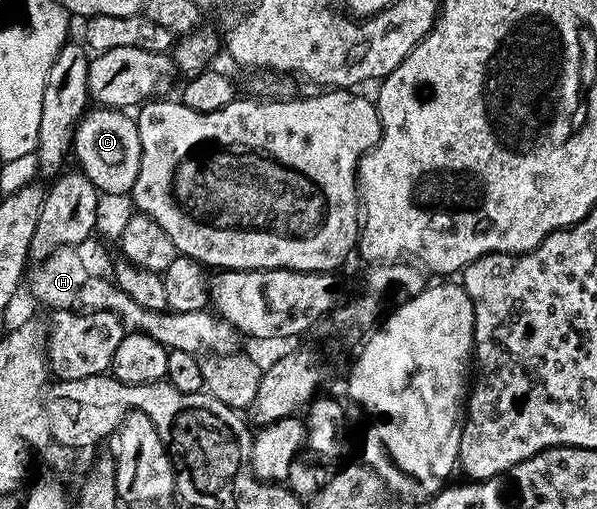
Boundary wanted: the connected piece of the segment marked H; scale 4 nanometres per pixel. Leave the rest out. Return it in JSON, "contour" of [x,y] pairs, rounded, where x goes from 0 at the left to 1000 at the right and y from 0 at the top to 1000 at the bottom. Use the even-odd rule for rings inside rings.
{"contour":[[[126,487],[99,489],[84,499],[75,513],[59,523],[60,530],[49,534],[44,544],[44,560],[54,566],[54,576],[74,599],[82,599],[82,609],[117,607],[122,611],[152,611],[176,607],[201,623],[216,648],[245,654],[248,660],[265,666],[281,688],[318,690],[330,697],[360,690],[375,697],[397,684],[399,656],[384,631],[355,611],[333,607],[332,611],[305,611],[290,615],[276,611],[251,611],[245,603],[231,603],[218,580],[211,580],[196,568],[186,550],[171,544],[149,542],[144,527],[131,509]]]}

